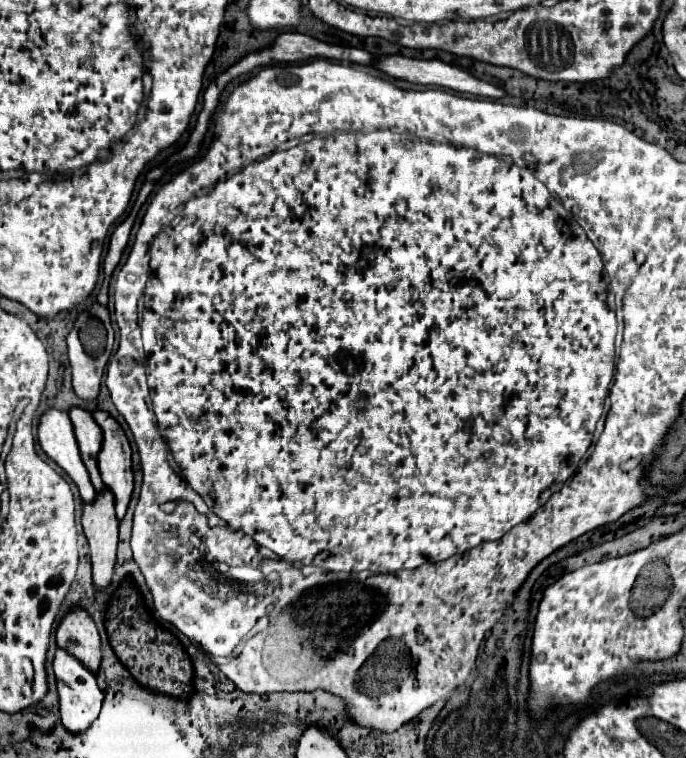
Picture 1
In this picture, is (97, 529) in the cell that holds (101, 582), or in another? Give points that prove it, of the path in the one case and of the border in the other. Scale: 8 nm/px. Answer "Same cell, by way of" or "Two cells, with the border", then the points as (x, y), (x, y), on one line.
Same cell, by way of (105, 556)

